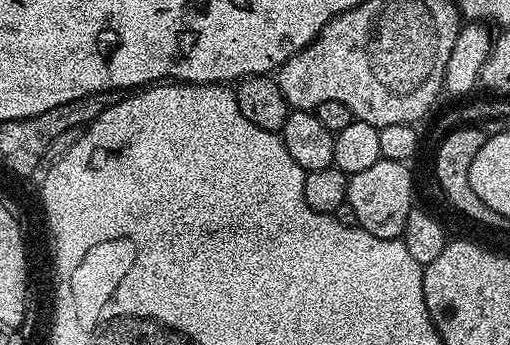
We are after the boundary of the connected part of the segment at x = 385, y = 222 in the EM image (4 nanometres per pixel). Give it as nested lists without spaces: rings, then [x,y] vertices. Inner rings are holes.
[[[379,159],[369,170],[354,173],[347,181],[347,203],[357,214],[358,227],[377,238],[400,239],[405,230],[405,218],[409,218],[416,203],[415,184],[411,181],[410,167],[401,162]]]

